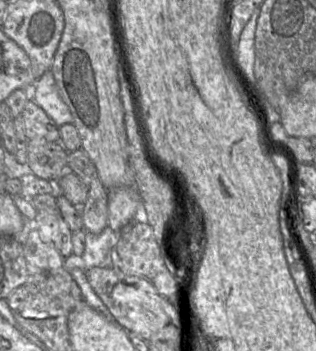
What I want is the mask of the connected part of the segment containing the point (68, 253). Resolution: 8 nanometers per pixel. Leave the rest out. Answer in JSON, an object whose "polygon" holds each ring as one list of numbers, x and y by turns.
{"polygon":[[58,208,37,210,34,226,39,230,42,239,47,244,52,244,64,258,72,257,72,231]]}

